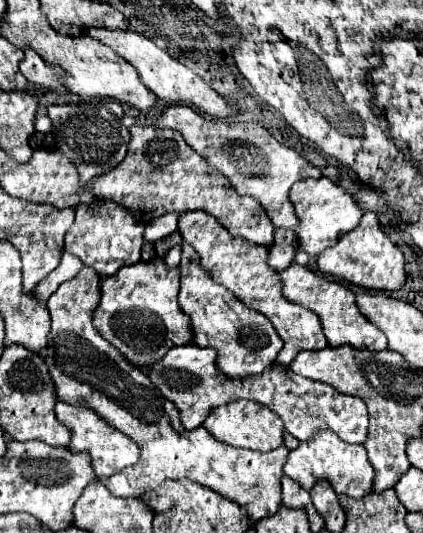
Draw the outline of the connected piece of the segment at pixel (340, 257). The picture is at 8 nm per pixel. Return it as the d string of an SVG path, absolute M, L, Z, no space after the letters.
M366 212L362 216L362 222L356 230L350 234L344 234L336 246L326 248L318 256L318 268L324 274L332 274L338 278L344 278L352 284L360 284L364 288L374 290L398 290L406 282L406 270L404 270L404 254L402 250L380 230L378 218L374 212Z

